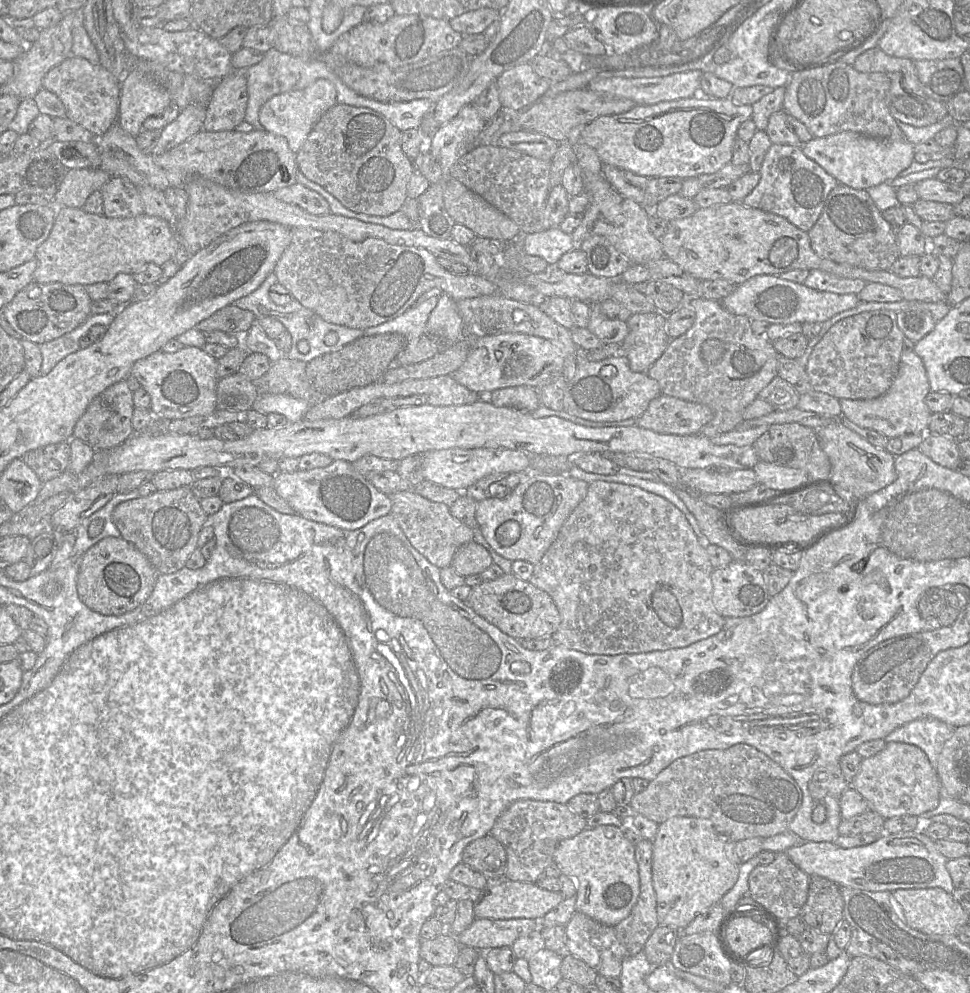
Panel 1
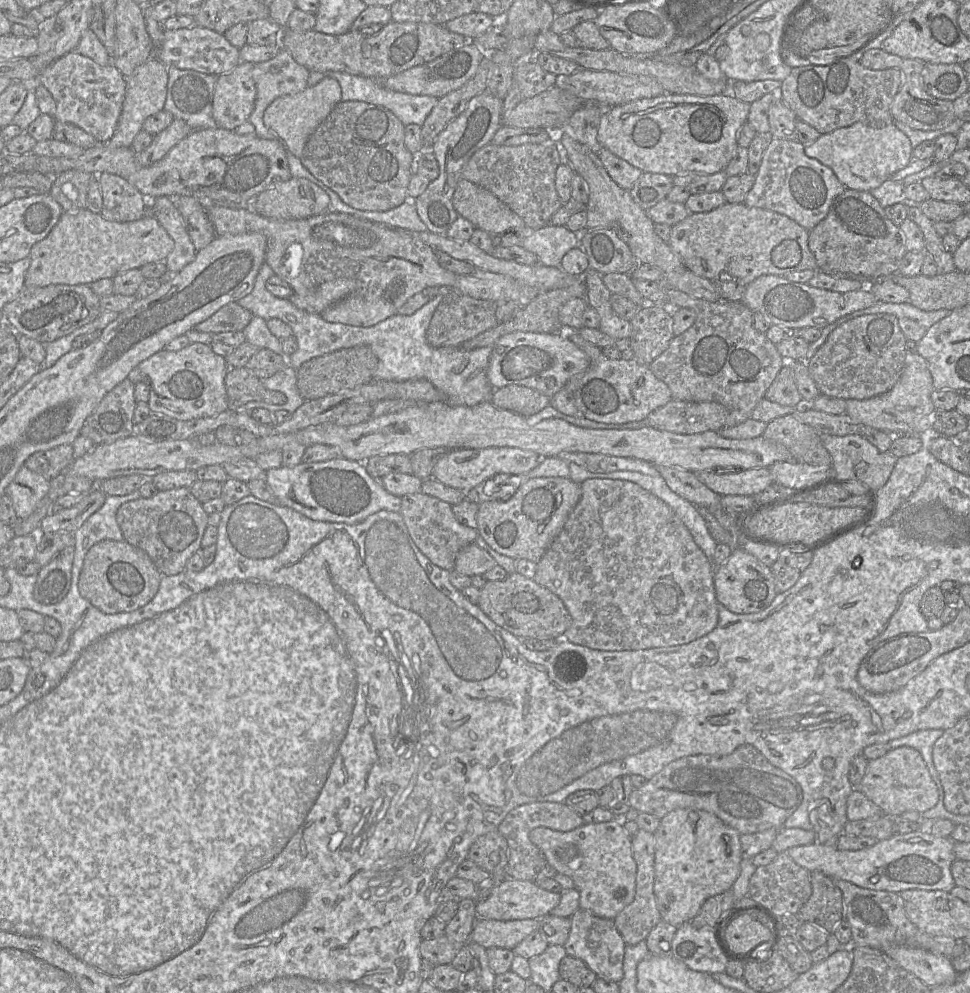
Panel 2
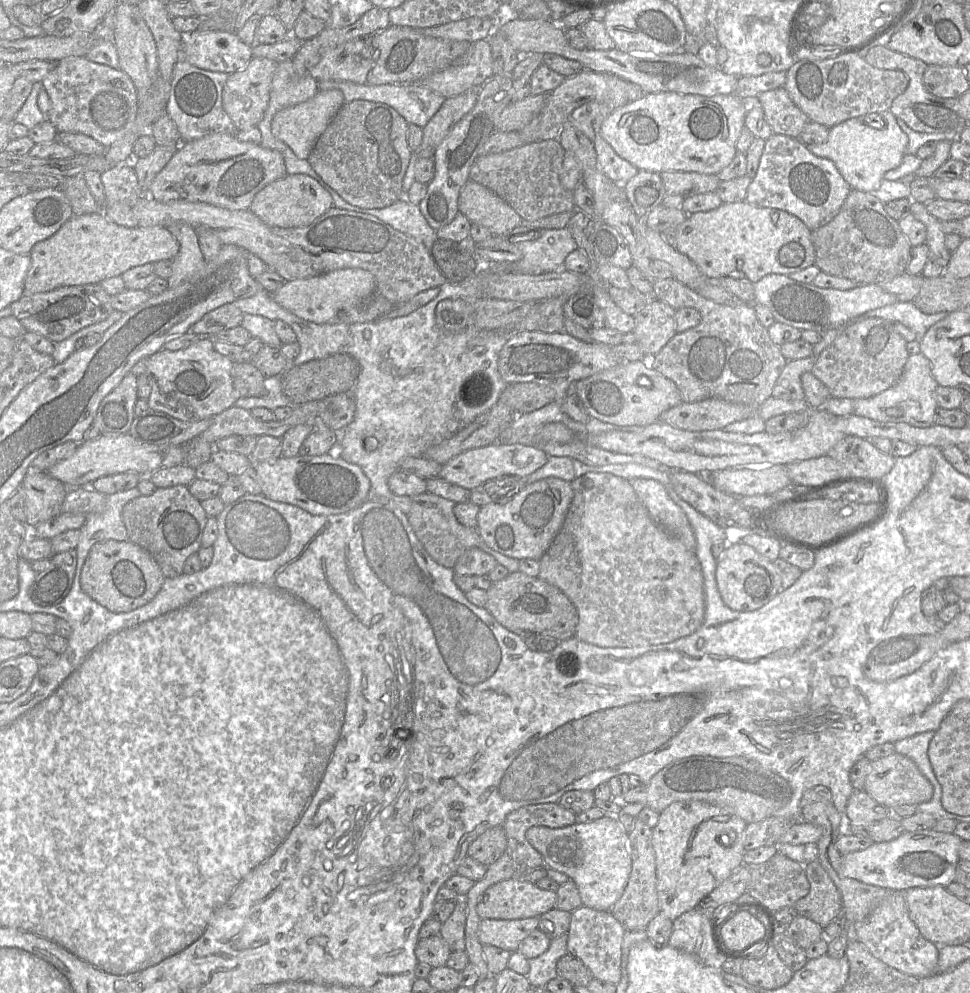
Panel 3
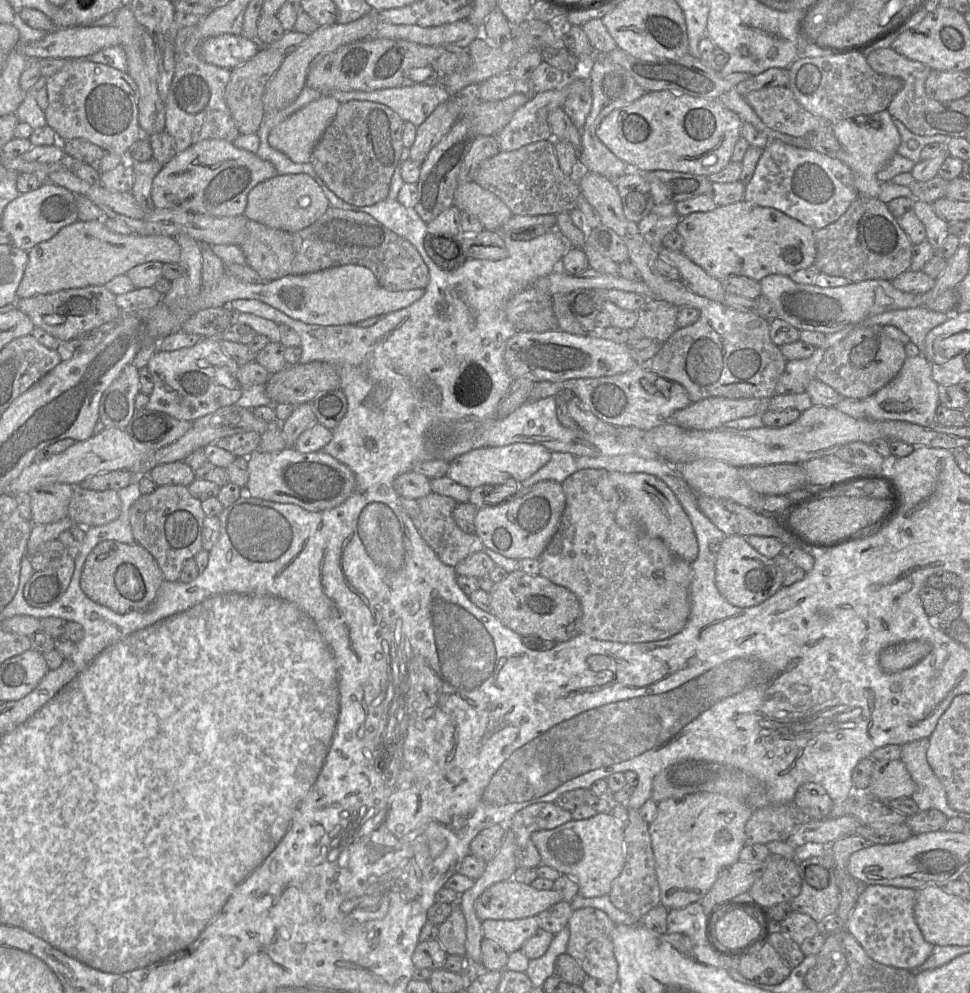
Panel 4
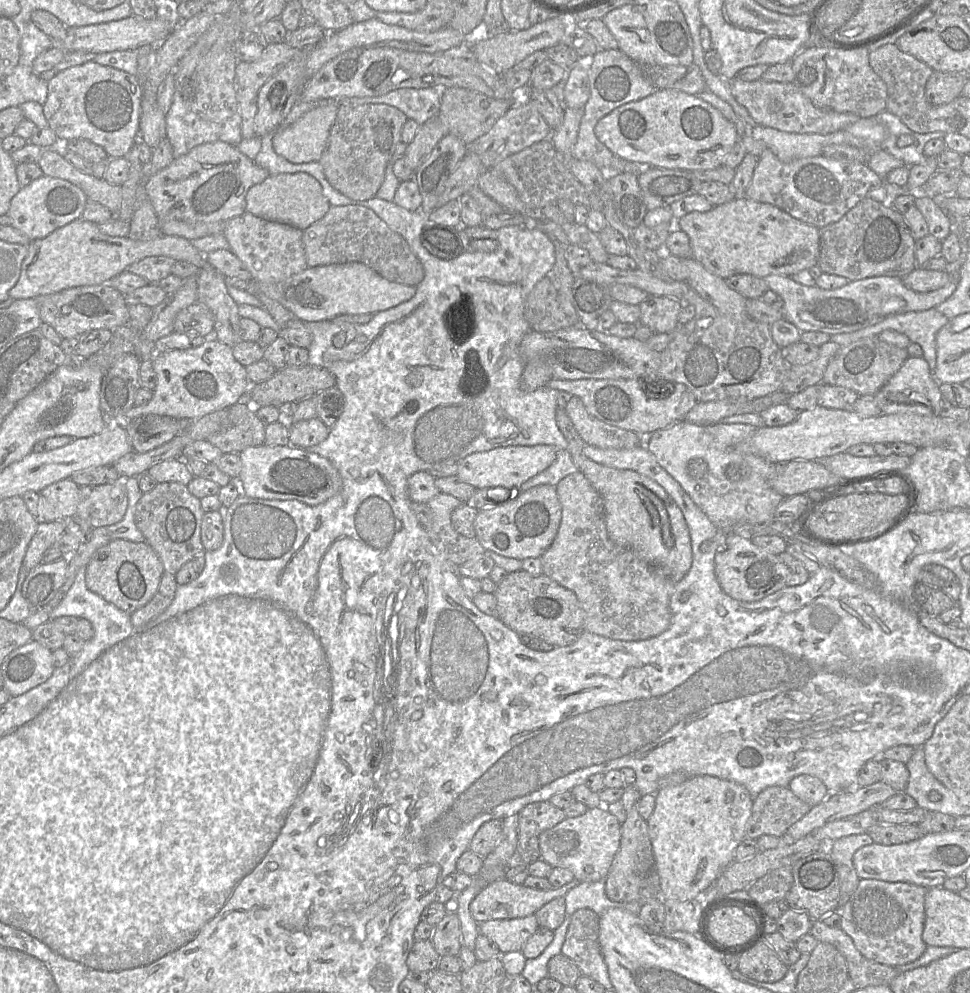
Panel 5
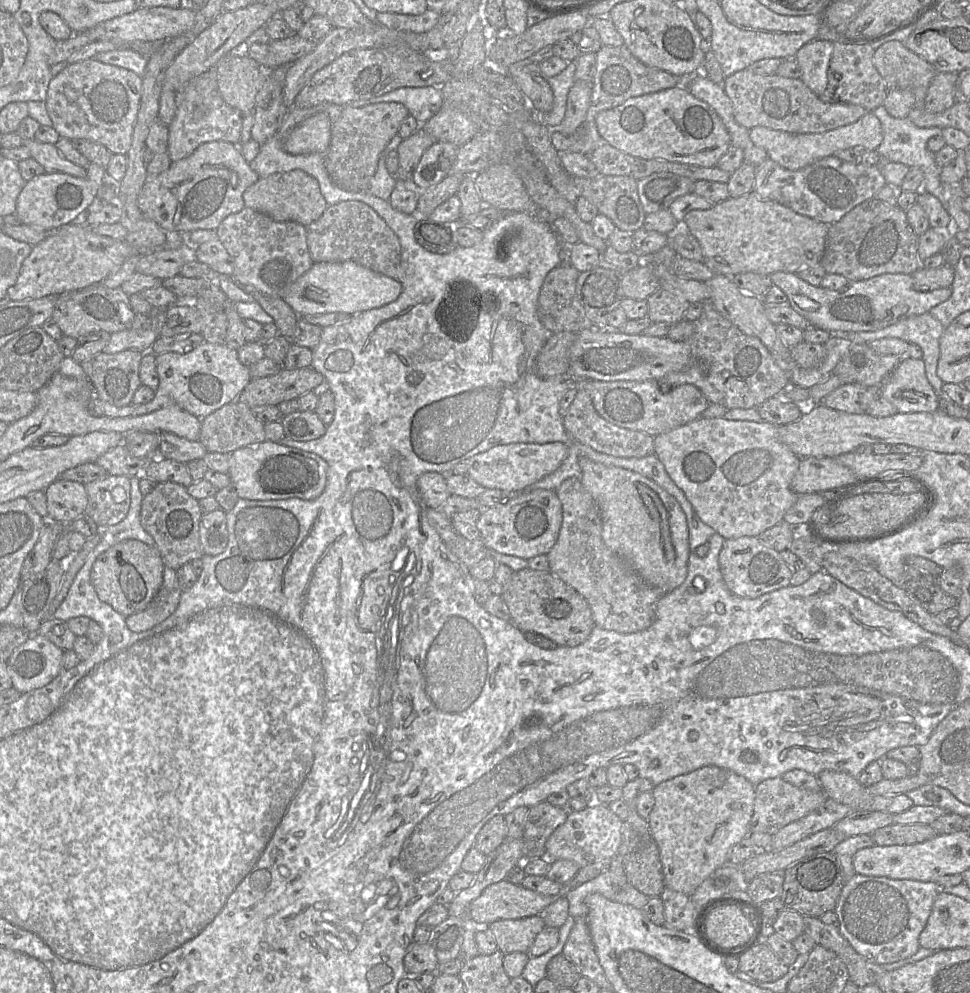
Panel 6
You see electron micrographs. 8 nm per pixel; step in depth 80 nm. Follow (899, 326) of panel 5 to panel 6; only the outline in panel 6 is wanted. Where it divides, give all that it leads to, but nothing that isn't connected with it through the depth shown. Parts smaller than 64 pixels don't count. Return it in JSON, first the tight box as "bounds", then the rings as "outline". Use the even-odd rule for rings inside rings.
{"bounds":[835,312,944,396],"outline":[[[929,312],[902,318],[896,323],[876,331],[858,333],[835,333],[839,337],[849,339],[852,344],[864,344],[876,339],[898,338],[909,344],[917,344],[923,351],[926,377],[939,396],[944,382],[937,375],[940,357],[940,337],[944,331],[942,323]]]}

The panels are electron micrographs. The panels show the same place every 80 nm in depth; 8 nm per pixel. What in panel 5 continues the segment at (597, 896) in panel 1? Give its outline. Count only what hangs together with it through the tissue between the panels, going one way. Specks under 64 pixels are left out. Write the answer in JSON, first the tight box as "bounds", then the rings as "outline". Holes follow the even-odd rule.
{"bounds":[539,805,621,882],"outline":[[[605,805],[588,809],[583,815],[565,818],[553,828],[539,835],[541,859],[551,867],[570,870],[580,882],[606,879],[613,859],[620,847],[621,824]]]}

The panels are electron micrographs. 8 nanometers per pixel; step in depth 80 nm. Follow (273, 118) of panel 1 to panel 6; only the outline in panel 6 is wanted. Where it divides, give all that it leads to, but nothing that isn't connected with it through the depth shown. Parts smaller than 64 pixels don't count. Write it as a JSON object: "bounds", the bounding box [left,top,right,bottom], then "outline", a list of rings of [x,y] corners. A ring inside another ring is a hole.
{"bounds":[283,113,332,155],"outline":[[[326,113],[316,114],[296,127],[283,144],[284,150],[292,155],[325,154],[331,140],[332,123]]]}

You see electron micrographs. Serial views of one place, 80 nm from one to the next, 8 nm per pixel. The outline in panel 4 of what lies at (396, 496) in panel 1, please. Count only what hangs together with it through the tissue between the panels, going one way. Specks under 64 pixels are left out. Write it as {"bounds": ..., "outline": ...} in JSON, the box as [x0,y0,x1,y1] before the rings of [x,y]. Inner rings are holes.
{"bounds":[413,491,484,568],"outline":[[[432,491],[417,501],[420,507],[420,513],[413,519],[414,524],[422,538],[434,550],[443,563],[455,568],[458,563],[469,555],[483,551],[484,545],[476,533],[465,533],[456,524],[452,513],[458,503],[453,498]]]}

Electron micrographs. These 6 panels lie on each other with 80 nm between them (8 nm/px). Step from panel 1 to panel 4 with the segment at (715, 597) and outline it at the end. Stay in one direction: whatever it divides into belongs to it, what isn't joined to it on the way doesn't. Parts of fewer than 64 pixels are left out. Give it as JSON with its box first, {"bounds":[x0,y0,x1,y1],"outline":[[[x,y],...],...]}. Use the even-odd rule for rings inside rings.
{"bounds":[715,535,783,608],"outline":[[[729,535],[722,541],[716,558],[715,581],[721,595],[741,608],[763,603],[783,586],[782,570],[775,561],[760,554],[741,535]]]}

